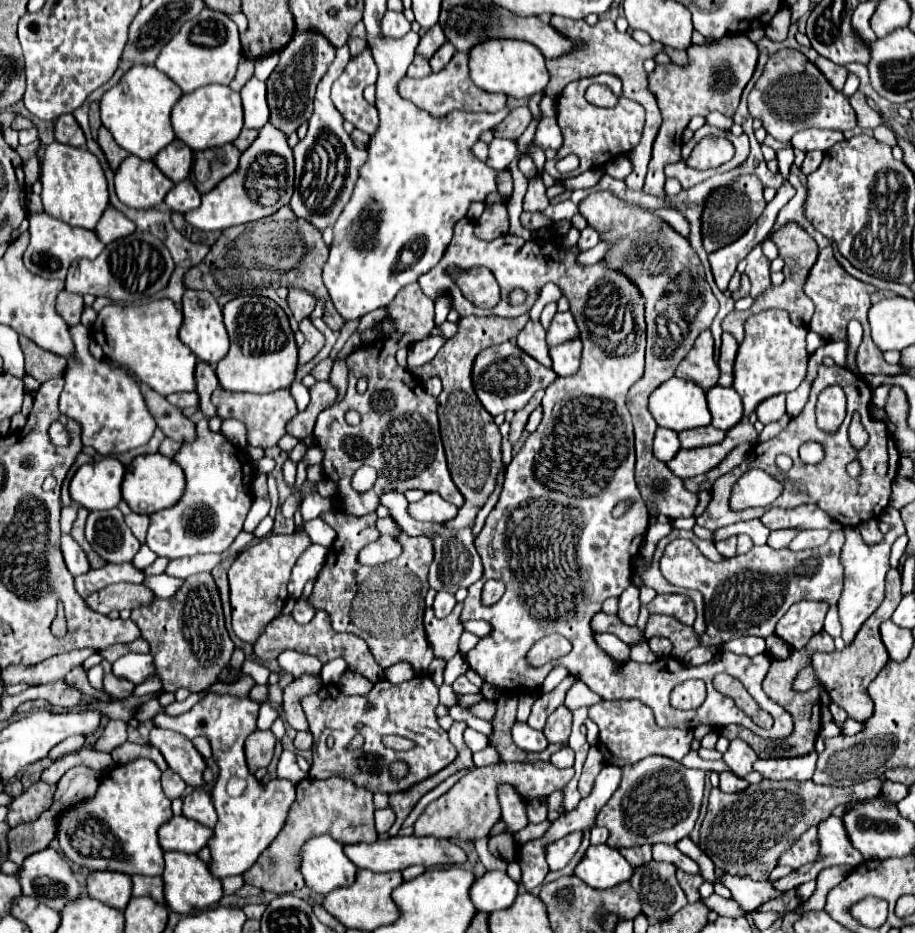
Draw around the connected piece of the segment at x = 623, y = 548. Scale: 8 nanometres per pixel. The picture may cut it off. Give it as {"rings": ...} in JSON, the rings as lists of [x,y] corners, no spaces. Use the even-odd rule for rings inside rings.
{"rings":[[[462,219],[462,221],[458,221],[458,225],[456,225],[456,227],[454,227],[454,241],[450,241],[450,245],[448,245],[448,249],[446,249],[446,253],[444,253],[444,257],[442,257],[442,261],[440,261],[440,263],[438,263],[438,265],[436,265],[436,267],[434,267],[434,269],[432,269],[432,271],[430,271],[430,273],[426,273],[426,275],[422,275],[422,277],[420,277],[420,279],[418,279],[418,283],[420,283],[420,287],[422,287],[422,291],[424,291],[424,293],[426,293],[426,295],[428,295],[428,297],[432,297],[432,299],[436,299],[436,295],[438,295],[438,293],[444,293],[444,291],[448,291],[448,293],[450,293],[450,295],[452,295],[452,299],[454,299],[454,309],[456,309],[456,311],[458,311],[458,313],[460,313],[460,317],[466,317],[466,315],[484,315],[484,317],[488,317],[488,315],[500,315],[500,317],[518,317],[518,315],[522,315],[522,313],[526,313],[526,311],[528,311],[528,309],[530,309],[530,307],[532,307],[532,305],[534,305],[534,301],[536,301],[536,289],[542,289],[542,285],[544,285],[544,283],[546,283],[546,281],[552,281],[552,283],[556,283],[556,285],[558,285],[558,287],[560,287],[560,289],[562,289],[562,293],[564,293],[564,295],[566,295],[566,297],[568,297],[568,301],[570,301],[570,311],[572,311],[572,315],[574,315],[574,321],[576,321],[576,325],[578,325],[578,329],[580,329],[580,341],[582,341],[582,345],[584,345],[584,349],[582,349],[582,359],[580,359],[580,369],[578,369],[578,371],[576,371],[576,373],[574,373],[574,375],[572,375],[572,377],[558,377],[558,379],[556,379],[556,381],[554,381],[554,383],[552,383],[552,385],[550,385],[550,387],[548,387],[548,389],[546,389],[546,395],[544,395],[544,399],[542,399],[542,423],[540,423],[540,425],[538,425],[538,429],[536,429],[536,431],[534,431],[534,433],[532,433],[532,435],[530,435],[530,437],[528,437],[528,439],[526,439],[526,441],[524,441],[524,445],[522,445],[522,449],[520,449],[520,451],[518,451],[518,455],[514,455],[514,459],[512,459],[512,463],[510,463],[510,465],[508,465],[508,471],[506,471],[506,481],[504,481],[504,491],[502,491],[502,497],[500,497],[500,501],[498,501],[498,505],[496,505],[496,507],[494,507],[494,511],[492,511],[492,513],[490,513],[490,515],[488,515],[488,519],[486,519],[486,525],[484,525],[484,529],[482,529],[482,533],[480,533],[480,535],[478,535],[478,537],[476,537],[476,549],[478,549],[478,553],[480,553],[480,557],[482,557],[482,563],[484,563],[484,575],[482,575],[482,579],[480,579],[480,581],[478,581],[478,583],[474,583],[474,585],[472,585],[472,587],[468,587],[468,597],[466,597],[466,601],[464,601],[464,611],[462,611],[462,615],[460,615],[460,619],[462,619],[462,621],[470,621],[470,619],[484,619],[484,621],[488,621],[488,623],[490,623],[490,625],[492,625],[492,627],[494,627],[494,631],[492,631],[492,633],[490,633],[490,635],[486,635],[486,637],[482,637],[482,639],[480,639],[480,643],[478,643],[478,645],[476,645],[476,647],[474,647],[474,649],[472,649],[472,651],[468,651],[468,653],[466,653],[466,661],[468,661],[468,665],[470,665],[470,669],[474,669],[474,671],[476,671],[476,673],[478,673],[478,675],[480,675],[480,677],[482,677],[482,679],[484,679],[484,681],[486,681],[486,683],[492,683],[492,685],[496,685],[496,687],[498,687],[498,689],[504,689],[504,691],[514,691],[514,689],[516,689],[516,687],[518,687],[518,685],[520,685],[520,683],[522,683],[522,679],[524,679],[524,677],[528,677],[528,669],[532,669],[532,667],[530,667],[530,665],[528,665],[528,661],[526,661],[526,653],[528,653],[528,651],[530,651],[530,649],[532,649],[532,645],[534,645],[534,643],[536,643],[536,641],[538,641],[538,639],[542,639],[542,637],[544,637],[544,635],[550,635],[550,633],[560,633],[560,635],[564,635],[564,637],[566,637],[566,639],[568,639],[568,641],[570,641],[570,643],[572,643],[572,651],[570,651],[570,653],[568,653],[568,655],[564,655],[564,657],[560,657],[560,659],[558,659],[558,661],[554,661],[554,663],[560,663],[560,665],[566,665],[566,667],[568,667],[568,671],[570,671],[570,673],[572,673],[572,675],[578,675],[578,677],[580,677],[580,681],[582,681],[582,683],[586,683],[586,685],[588,685],[588,687],[590,687],[590,689],[592,689],[592,691],[596,691],[596,693],[598,693],[598,695],[602,695],[602,697],[604,697],[604,699],[638,699],[638,701],[644,701],[644,705],[648,705],[648,707],[650,707],[650,709],[654,709],[654,717],[656,717],[656,723],[658,723],[658,725],[660,725],[660,727],[680,727],[680,729],[694,729],[694,727],[698,727],[698,725],[700,725],[700,723],[704,723],[704,725],[708,725],[708,727],[726,727],[726,725],[730,725],[730,723],[738,723],[738,725],[744,725],[744,727],[748,727],[748,729],[752,729],[752,731],[754,731],[754,733],[756,733],[756,735],[760,735],[760,737],[764,737],[764,739],[780,739],[780,737],[788,737],[788,735],[790,735],[790,733],[792,733],[792,715],[790,715],[790,713],[788,713],[788,711],[786,711],[786,709],[784,709],[784,707],[780,707],[780,705],[778,705],[778,703],[774,703],[774,701],[770,701],[770,699],[768,699],[768,697],[766,697],[766,693],[764,693],[764,691],[762,691],[762,681],[764,681],[764,677],[766,677],[766,673],[768,673],[768,667],[770,667],[770,657],[766,657],[766,655],[756,655],[756,657],[744,657],[744,655],[736,655],[736,653],[732,653],[732,651],[726,651],[726,649],[722,649],[722,651],[718,651],[718,653],[716,653],[716,655],[714,655],[714,657],[712,657],[712,661],[708,661],[708,663],[704,663],[704,665],[700,665],[700,667],[684,667],[684,665],[682,665],[682,663],[680,663],[680,661],[678,661],[678,659],[674,659],[674,657],[662,657],[662,659],[658,659],[658,661],[656,661],[656,663],[652,663],[652,665],[646,665],[646,663],[634,663],[634,661],[630,661],[630,663],[628,663],[628,665],[626,665],[626,667],[624,667],[624,671],[622,671],[622,673],[618,673],[618,671],[616,671],[616,667],[614,667],[614,661],[612,661],[612,659],[610,659],[610,657],[608,657],[608,655],[606,655],[606,653],[604,653],[604,651],[602,651],[602,649],[600,649],[600,647],[598,647],[598,645],[596,645],[596,643],[594,643],[594,633],[592,633],[592,629],[590,629],[590,617],[592,617],[592,615],[594,615],[594,613],[598,613],[598,611],[600,611],[600,605],[602,605],[602,601],[604,601],[604,599],[608,599],[608,597],[620,597],[620,593],[622,593],[622,591],[624,591],[624,589],[626,589],[626,587],[628,587],[628,585],[630,585],[630,577],[632,577],[632,559],[634,559],[634,557],[636,557],[636,555],[638,555],[638,551],[640,551],[640,545],[642,545],[642,541],[644,541],[644,537],[646,537],[646,531],[648,531],[648,509],[646,509],[646,503],[644,503],[644,501],[642,501],[642,497],[640,497],[640,493],[638,493],[638,487],[636,487],[636,481],[634,481],[634,463],[636,463],[636,457],[634,457],[634,433],[632,433],[632,419],[630,419],[630,413],[628,413],[628,409],[626,409],[626,393],[628,393],[628,389],[630,389],[630,385],[634,385],[634,383],[636,383],[636,381],[638,381],[638,379],[640,379],[640,377],[642,377],[642,373],[644,373],[644,347],[646,347],[646,327],[644,327],[644,317],[642,317],[642,315],[644,315],[644,299],[642,299],[642,297],[640,297],[640,293],[638,293],[638,289],[636,289],[636,287],[634,287],[634,285],[632,285],[632,283],[630,283],[630,281],[628,281],[628,279],[626,279],[626,277],[624,277],[624,275],[622,275],[622,273],[618,273],[618,271],[614,271],[614,269],[606,269],[606,267],[604,267],[604,265],[602,265],[602,263],[596,263],[596,265],[592,265],[592,267],[578,267],[578,265],[576,265],[576,255],[578,255],[578,247],[572,247],[572,249],[560,249],[560,247],[556,247],[556,243],[552,243],[552,241],[536,241],[536,243],[538,243],[538,245],[536,245],[536,243],[534,243],[534,239],[530,239],[530,241],[524,241],[524,239],[520,239],[520,237],[514,237],[514,235],[502,235],[502,237],[498,237],[498,239],[494,239],[494,241],[478,241],[478,239],[476,239],[476,237],[474,237],[474,231],[472,231],[472,229],[474,229],[474,225],[472,225],[472,221],[470,221],[470,219]],[[472,267],[486,267],[486,269],[490,269],[490,271],[492,271],[492,273],[494,273],[494,277],[496,277],[496,281],[498,281],[498,285],[500,285],[500,291],[502,291],[502,299],[500,299],[500,303],[498,303],[498,305],[496,305],[496,307],[494,307],[494,309],[480,309],[480,307],[476,307],[476,305],[472,305],[472,303],[470,303],[470,301],[468,301],[468,299],[466,299],[466,297],[464,297],[464,295],[462,295],[462,291],[460,291],[460,289],[458,289],[458,285],[456,285],[456,283],[454,283],[454,281],[452,281],[452,279],[450,279],[450,277],[446,277],[446,271],[448,271],[448,269],[460,269],[460,271],[466,271],[466,269],[472,269]],[[514,289],[522,289],[522,291],[524,291],[524,293],[528,293],[528,299],[526,299],[526,301],[524,301],[524,303],[520,303],[520,305],[512,305],[512,303],[510,303],[510,293],[512,293],[512,291],[514,291]],[[624,315],[630,315],[630,317],[632,317],[632,325],[630,325],[630,323],[628,323],[628,327],[626,327],[626,323],[622,323],[622,325],[620,325],[620,317],[624,317]],[[618,325],[620,325],[620,327],[622,327],[622,331],[616,331],[616,329],[614,329],[614,327],[618,327]],[[626,499],[634,499],[634,507],[632,507],[632,511],[628,511],[628,513],[626,513],[626,515],[624,515],[624,517],[620,517],[620,519],[616,519],[616,517],[612,517],[612,509],[614,509],[614,507],[616,507],[616,503],[618,503],[618,501],[626,501]],[[486,579],[502,579],[502,581],[504,581],[504,583],[506,583],[506,593],[504,593],[504,597],[502,597],[502,599],[500,599],[500,601],[498,601],[498,603],[494,603],[494,605],[490,605],[490,607],[486,607],[486,605],[482,605],[482,603],[478,603],[478,601],[480,601],[480,593],[482,593],[482,587],[484,587],[484,583],[486,583]],[[716,673],[728,673],[728,675],[732,675],[732,677],[736,677],[736,679],[738,679],[738,681],[740,681],[740,683],[742,683],[742,685],[744,685],[744,687],[746,687],[746,691],[748,691],[748,693],[750,693],[750,695],[752,695],[752,697],[754,697],[754,701],[756,701],[756,703],[758,703],[758,705],[760,705],[760,707],[762,707],[762,709],[764,709],[764,711],[768,711],[768,713],[770,713],[770,715],[772,715],[772,717],[774,717],[774,731],[766,731],[766,729],[760,729],[760,727],[758,727],[758,725],[756,725],[756,723],[752,723],[752,719],[750,719],[750,717],[748,717],[748,715],[746,715],[746,713],[742,713],[742,711],[740,711],[740,709],[738,709],[738,707],[736,707],[736,705],[734,705],[734,701],[732,701],[732,699],[730,699],[730,697],[724,697],[724,695],[720,695],[720,693],[718,693],[718,691],[716,691],[716,689],[714,689],[714,687],[712,687],[712,677],[714,677],[714,675],[716,675]],[[686,679],[702,679],[702,681],[704,681],[704,683],[706,683],[706,687],[708,687],[708,697],[706,697],[706,701],[704,701],[704,703],[702,703],[702,705],[700,705],[700,707],[698,707],[698,709],[690,709],[690,711],[680,711],[680,709],[674,709],[674,707],[672,707],[672,705],[670,705],[670,691],[672,691],[672,687],[674,687],[674,685],[680,685],[680,683],[682,683],[682,681],[686,681]]]}

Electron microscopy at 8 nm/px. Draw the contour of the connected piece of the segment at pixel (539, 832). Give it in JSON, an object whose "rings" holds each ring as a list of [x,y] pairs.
{"rings":[[[542,821],[542,823],[528,823],[522,831],[518,831],[518,833],[514,835],[516,845],[524,845],[526,841],[532,841],[532,839],[542,837],[542,835],[546,833],[546,829],[548,829],[548,827],[550,827],[550,823],[548,823],[548,821]]]}

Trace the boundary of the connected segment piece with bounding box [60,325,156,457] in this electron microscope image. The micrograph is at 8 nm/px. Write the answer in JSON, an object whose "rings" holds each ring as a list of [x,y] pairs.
{"rings":[[[84,325],[70,327],[70,333],[76,345],[76,357],[64,373],[66,385],[60,395],[60,411],[82,425],[82,443],[94,447],[104,457],[146,445],[156,429],[156,423],[144,403],[138,383],[122,369],[112,369],[90,355],[90,331]]]}

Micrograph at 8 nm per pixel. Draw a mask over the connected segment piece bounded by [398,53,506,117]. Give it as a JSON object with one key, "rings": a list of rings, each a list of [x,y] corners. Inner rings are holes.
{"rings":[[[456,53],[440,73],[432,73],[424,79],[404,77],[398,83],[398,93],[400,93],[402,99],[408,99],[410,103],[424,109],[432,117],[446,117],[454,109],[472,111],[472,113],[478,113],[478,111],[496,113],[506,105],[506,95],[504,93],[488,93],[488,91],[482,91],[480,87],[476,87],[472,83],[472,79],[468,75],[468,53]]]}

